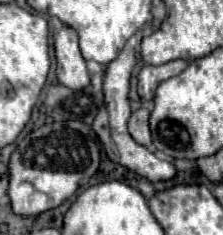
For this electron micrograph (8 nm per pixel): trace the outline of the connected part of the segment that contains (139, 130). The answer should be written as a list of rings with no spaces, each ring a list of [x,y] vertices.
[[[140,108],[136,112],[132,112],[130,116],[130,122],[128,122],[128,132],[130,136],[142,144],[142,146],[150,146],[152,144],[152,138],[150,138],[150,128],[148,128],[148,116],[150,112],[146,108]]]

